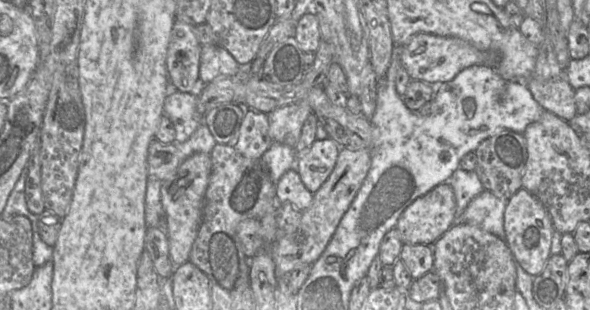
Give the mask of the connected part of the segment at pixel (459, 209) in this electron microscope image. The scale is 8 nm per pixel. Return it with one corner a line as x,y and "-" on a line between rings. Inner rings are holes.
458,167
444,183
448,183
452,187
455,195
456,212
454,224
463,223
462,213
468,203
484,190
484,187
474,170
465,171
460,167

